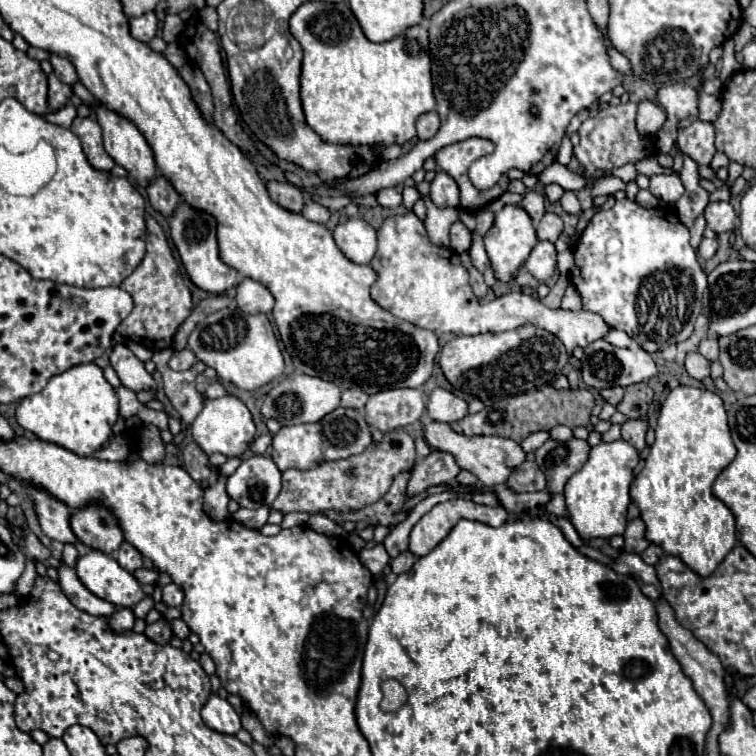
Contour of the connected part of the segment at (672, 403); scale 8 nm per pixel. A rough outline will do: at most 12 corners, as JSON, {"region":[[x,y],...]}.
{"region":[[679,385],[629,491],[647,541],[703,577],[737,543],[711,495],[721,397]]}

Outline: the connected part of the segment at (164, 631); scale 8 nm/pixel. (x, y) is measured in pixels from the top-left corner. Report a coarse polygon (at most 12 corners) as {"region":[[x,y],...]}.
{"region":[[165,619],[147,625],[145,635],[153,643],[167,645],[173,637]]}

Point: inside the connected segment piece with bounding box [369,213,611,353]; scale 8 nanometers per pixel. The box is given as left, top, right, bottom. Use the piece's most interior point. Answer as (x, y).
(417, 281)

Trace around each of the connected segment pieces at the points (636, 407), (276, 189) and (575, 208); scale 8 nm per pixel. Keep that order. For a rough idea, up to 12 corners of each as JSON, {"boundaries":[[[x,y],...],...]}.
{"boundaries":[[[637,383],[625,389],[617,411],[631,419],[647,413],[651,387]],[[269,181],[269,197],[281,207],[301,213],[303,195],[291,183]],[[565,191],[560,199],[563,210],[576,215],[580,203],[572,191]]]}

